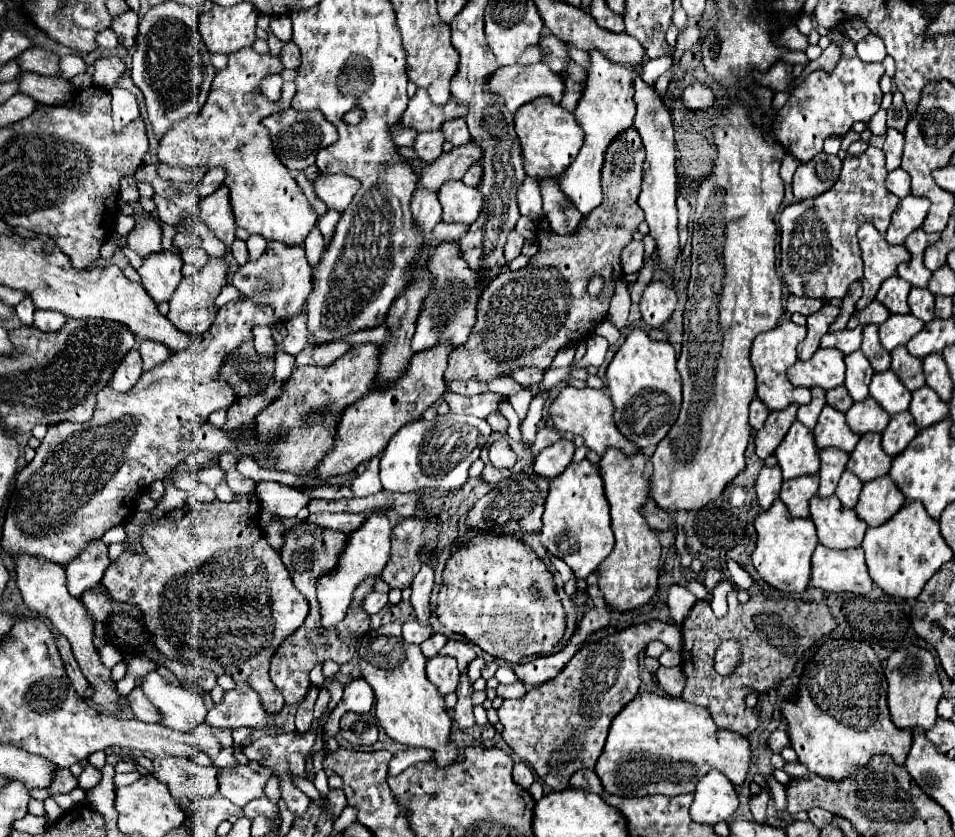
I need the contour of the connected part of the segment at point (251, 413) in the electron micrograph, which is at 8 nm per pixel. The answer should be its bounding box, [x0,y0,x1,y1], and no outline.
[224,381,286,431]

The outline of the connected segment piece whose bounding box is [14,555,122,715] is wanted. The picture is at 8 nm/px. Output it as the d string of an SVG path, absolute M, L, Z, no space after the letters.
M16 555L14 557L16 561L16 583L18 583L18 589L22 591L22 597L24 597L24 603L28 605L30 611L34 613L42 613L64 637L68 637L70 645L72 645L72 653L76 657L76 661L80 663L80 669L84 673L84 677L88 679L88 683L94 687L94 693L92 693L92 701L96 705L100 705L106 713L110 715L116 715L120 709L122 709L122 701L120 701L120 695L116 691L116 683L112 681L112 675L110 675L110 669L102 665L100 661L100 655L92 643L94 639L94 625L92 625L92 619L88 617L88 611L84 609L82 601L72 597L66 589L66 573L64 573L64 567L62 565L56 565L48 559L36 559L32 555Z

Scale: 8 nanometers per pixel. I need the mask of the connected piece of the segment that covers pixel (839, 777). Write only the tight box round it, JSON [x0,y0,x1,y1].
[782,639,912,781]

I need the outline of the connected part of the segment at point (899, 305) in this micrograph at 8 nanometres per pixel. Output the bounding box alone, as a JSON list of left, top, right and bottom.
[876,275,912,313]

